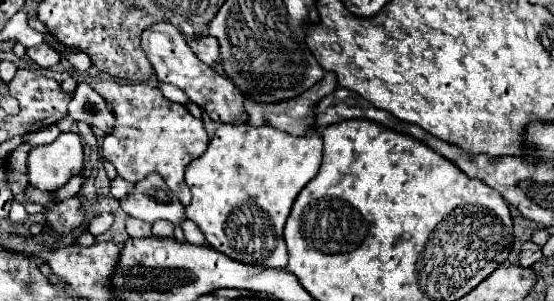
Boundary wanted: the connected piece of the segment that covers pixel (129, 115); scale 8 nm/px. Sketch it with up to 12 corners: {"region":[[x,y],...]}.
{"region":[[89,77],[115,113],[103,159],[137,183],[153,171],[189,205],[183,173],[207,151],[203,121],[147,81]]}

